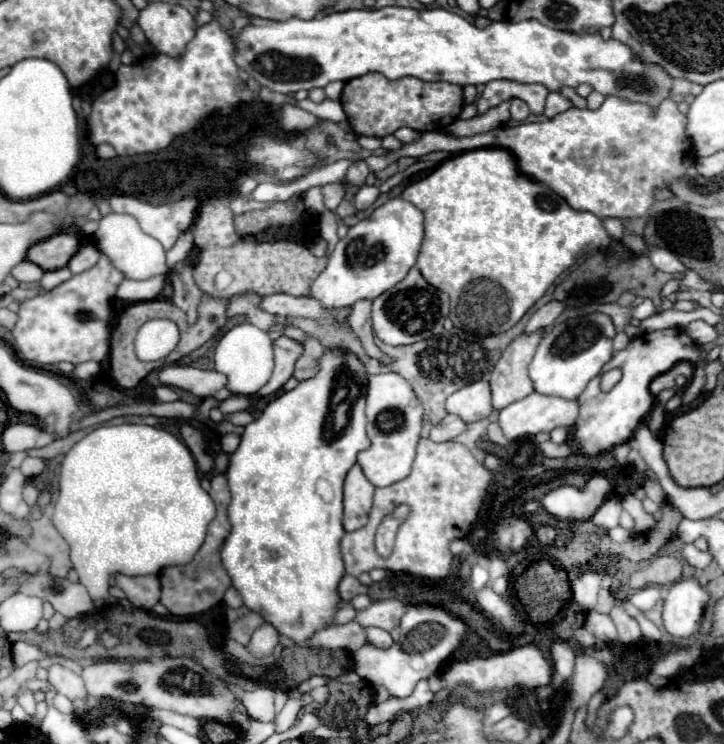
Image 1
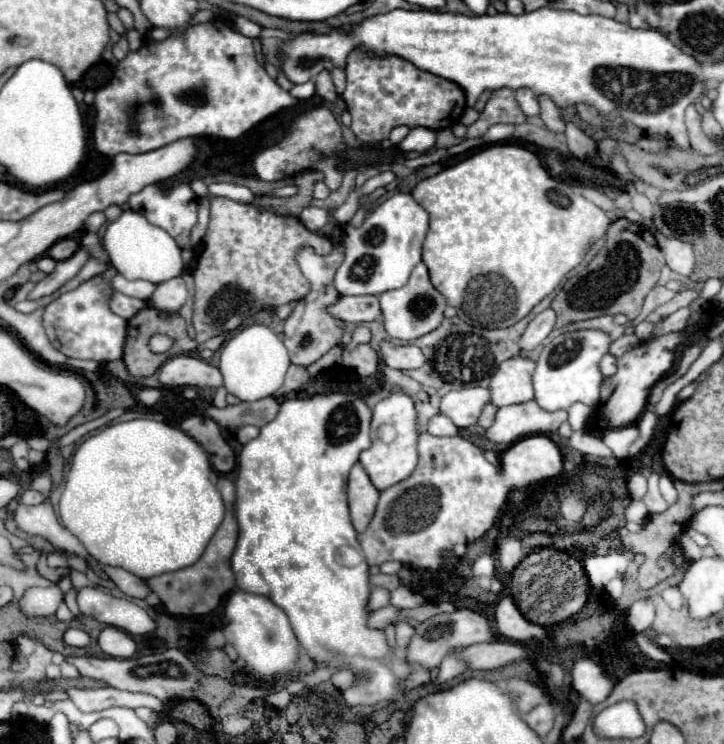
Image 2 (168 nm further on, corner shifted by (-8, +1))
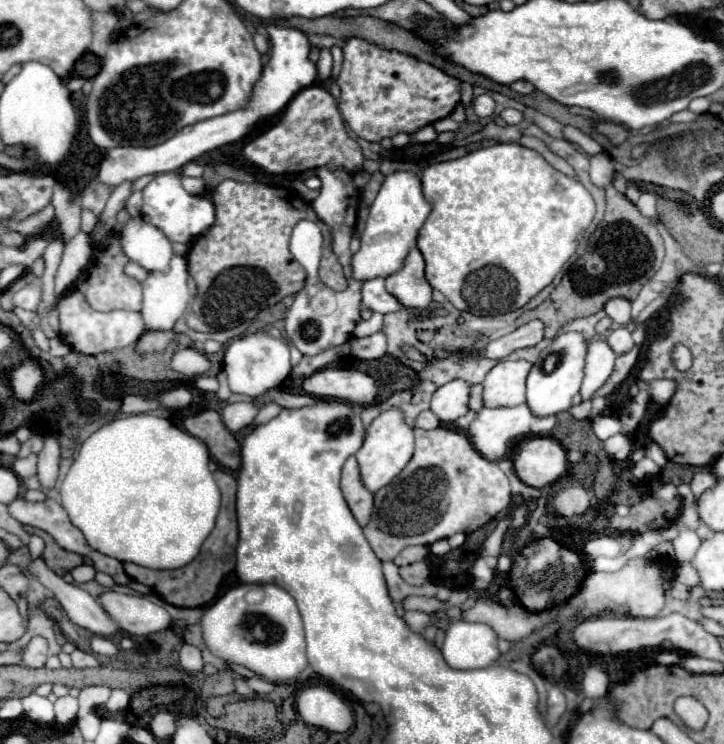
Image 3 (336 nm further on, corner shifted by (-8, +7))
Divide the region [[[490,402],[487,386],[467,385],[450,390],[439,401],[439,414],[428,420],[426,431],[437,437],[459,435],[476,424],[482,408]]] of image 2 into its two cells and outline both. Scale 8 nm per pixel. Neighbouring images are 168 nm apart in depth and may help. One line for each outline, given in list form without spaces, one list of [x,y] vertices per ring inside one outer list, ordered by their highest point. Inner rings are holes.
[[[467,385],[460,389],[450,390],[439,401],[439,414],[446,415],[460,430],[476,424],[482,408],[490,402],[490,391],[487,386]]]
[[[436,414],[428,420],[426,431],[437,437],[459,435],[461,430],[446,415]]]

